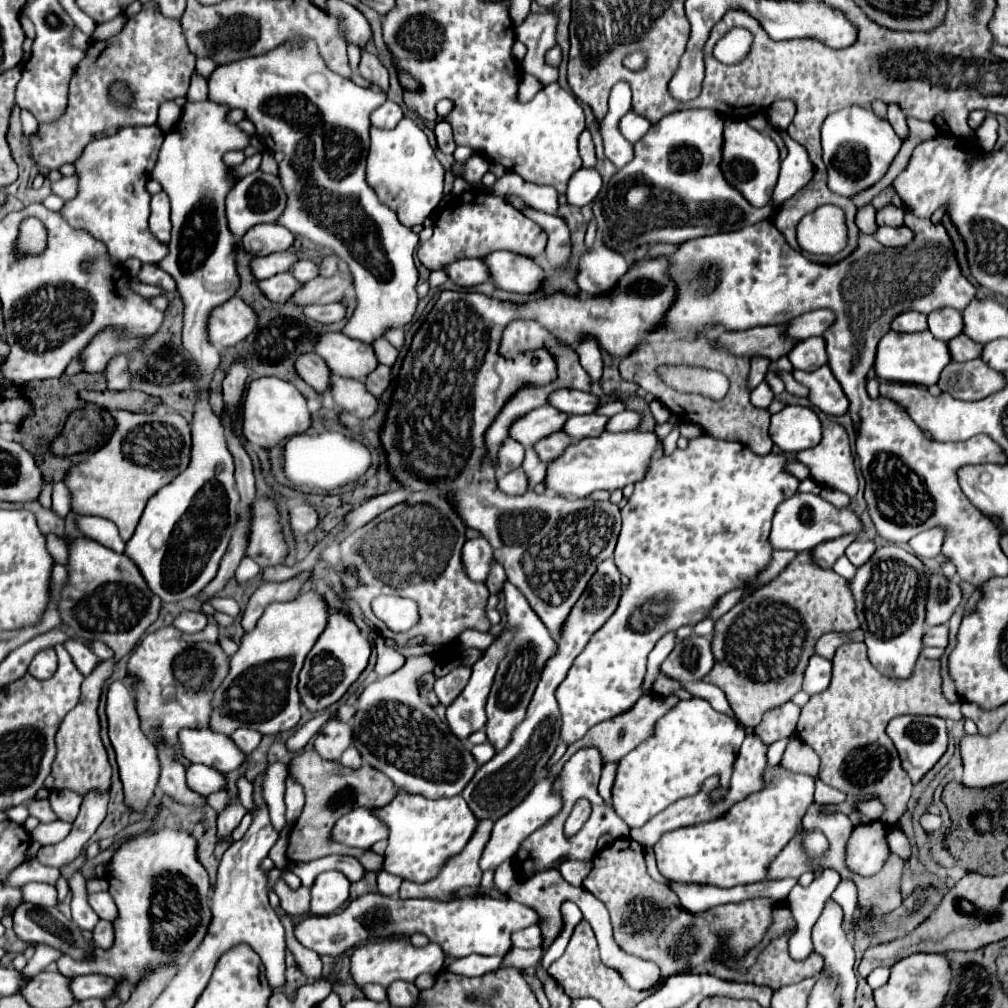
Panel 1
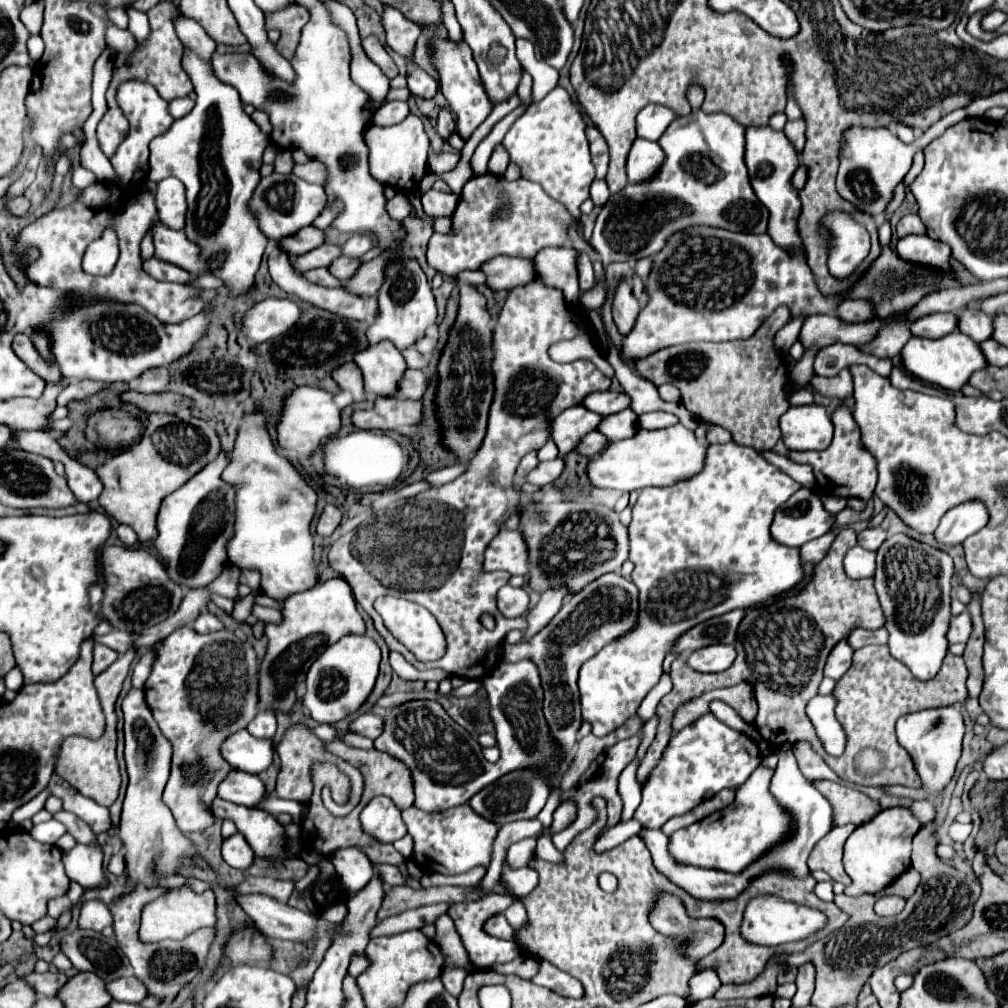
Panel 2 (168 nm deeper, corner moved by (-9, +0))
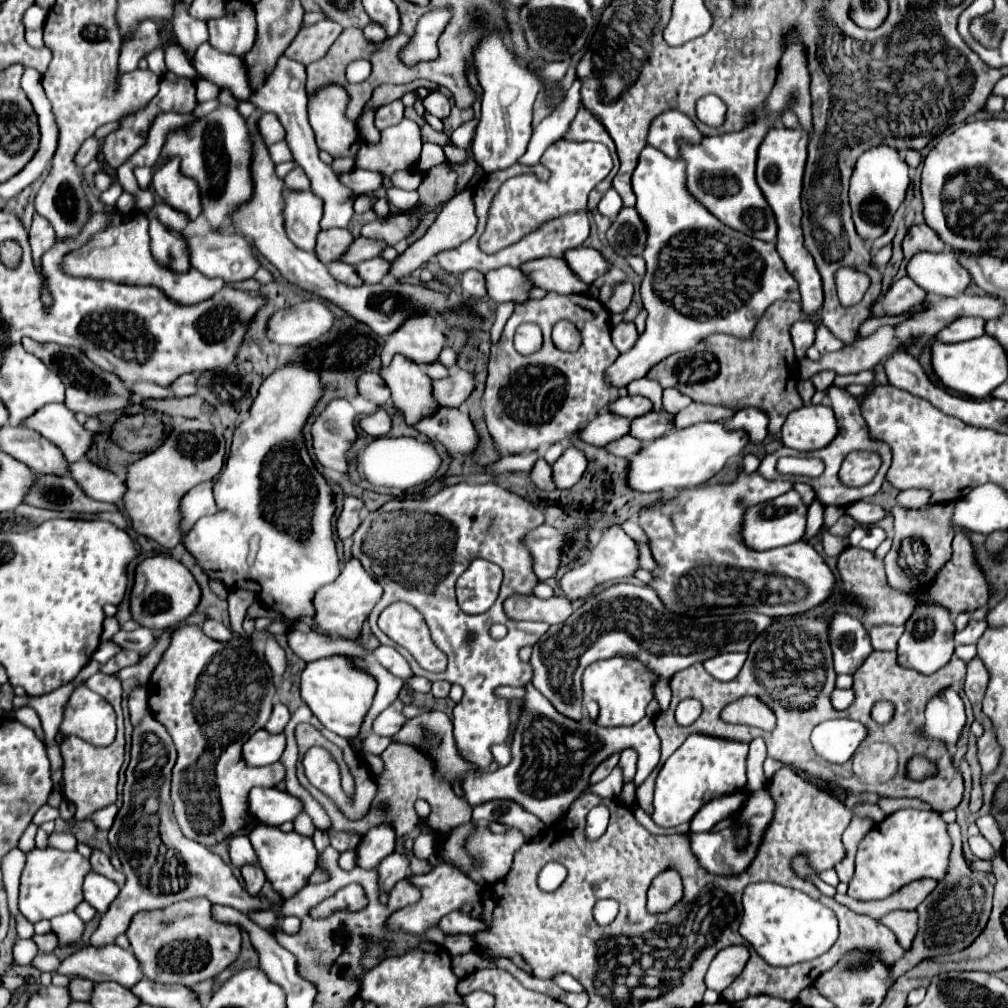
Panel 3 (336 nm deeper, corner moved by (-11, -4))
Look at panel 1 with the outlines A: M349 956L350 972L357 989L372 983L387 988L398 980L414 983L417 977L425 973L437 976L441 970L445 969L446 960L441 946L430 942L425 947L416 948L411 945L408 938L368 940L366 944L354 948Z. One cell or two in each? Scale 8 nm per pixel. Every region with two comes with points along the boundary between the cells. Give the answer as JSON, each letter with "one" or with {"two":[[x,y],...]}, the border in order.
{"A":"one"}

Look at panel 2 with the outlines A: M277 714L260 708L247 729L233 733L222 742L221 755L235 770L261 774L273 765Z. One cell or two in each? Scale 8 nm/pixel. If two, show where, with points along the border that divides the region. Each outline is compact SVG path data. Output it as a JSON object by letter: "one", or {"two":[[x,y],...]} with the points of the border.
{"A":{"two":[[246,730],[254,736],[272,738]]}}

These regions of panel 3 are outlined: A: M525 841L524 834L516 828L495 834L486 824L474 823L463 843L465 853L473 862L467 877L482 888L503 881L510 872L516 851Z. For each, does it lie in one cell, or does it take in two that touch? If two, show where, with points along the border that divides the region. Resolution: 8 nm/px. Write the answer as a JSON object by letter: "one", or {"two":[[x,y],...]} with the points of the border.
{"A":"one"}

